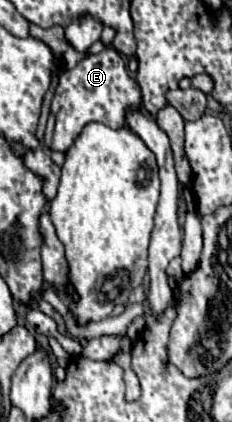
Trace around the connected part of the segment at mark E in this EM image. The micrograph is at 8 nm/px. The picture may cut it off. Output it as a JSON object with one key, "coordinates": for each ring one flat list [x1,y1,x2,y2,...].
{"coordinates":[[105,47,101,53,89,55,73,69,61,73,55,93,55,105,57,103,59,111,55,115,51,149,65,153,75,141,75,135,79,135,89,121,107,123,109,127,123,127,123,111,127,111,127,107,139,107,141,91,139,85,129,77,121,55,113,47]]}

